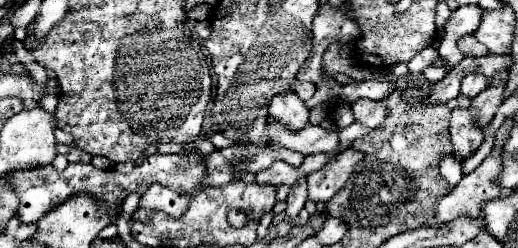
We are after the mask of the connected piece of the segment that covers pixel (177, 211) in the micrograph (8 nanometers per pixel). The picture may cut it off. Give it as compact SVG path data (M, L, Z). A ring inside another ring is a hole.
M154 183L140 199L138 209L132 215L132 221L140 221L140 223L148 223L154 215L154 211L162 211L170 217L182 217L184 211L188 209L190 197L184 193L178 193L174 189L168 189L160 183Z

